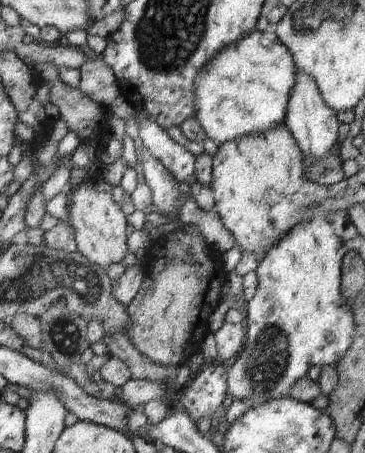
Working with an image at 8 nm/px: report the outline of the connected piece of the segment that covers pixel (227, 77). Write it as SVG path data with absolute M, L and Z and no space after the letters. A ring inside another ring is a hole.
M253 30L226 45L207 61L194 79L194 118L218 144L262 134L284 124L287 100L294 88L296 65L291 52L273 32Z

